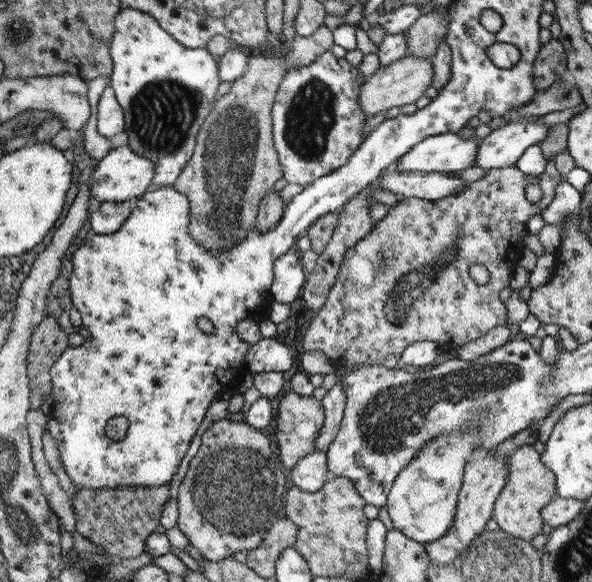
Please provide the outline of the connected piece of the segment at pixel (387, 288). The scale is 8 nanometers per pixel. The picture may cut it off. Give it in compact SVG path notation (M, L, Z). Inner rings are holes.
M554 160L546 164L542 176L526 174L516 168L516 164L504 168L486 170L484 178L472 182L472 186L460 194L444 200L420 200L420 198L404 198L394 208L388 210L386 218L382 218L374 230L364 236L352 250L346 252L344 264L338 274L338 282L332 286L326 304L316 312L310 322L306 336L302 338L302 348L320 350L330 358L334 368L350 368L350 366L382 366L396 370L402 360L402 352L406 346L414 342L436 342L440 350L468 344L490 332L492 328L500 328L506 324L506 308L502 306L498 292L508 288L512 262L520 260L520 252L524 252L524 240L528 236L526 222L530 216L546 210L546 206L554 198L554 190L560 182L560 172L556 170ZM526 186L538 186L542 196L538 202L526 200ZM482 264L488 270L486 284L474 284L468 278L468 266Z

